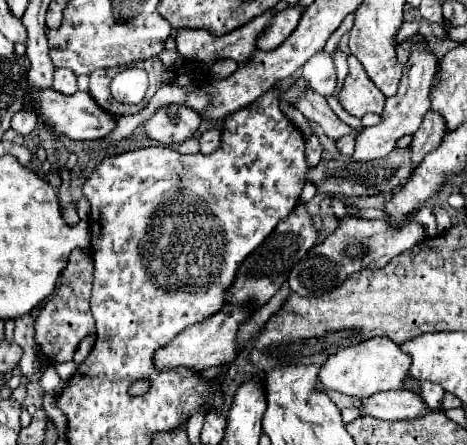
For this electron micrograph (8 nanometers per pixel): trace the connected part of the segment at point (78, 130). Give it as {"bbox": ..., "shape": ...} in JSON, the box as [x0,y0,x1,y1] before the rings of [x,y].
{"bbox":[31,90,117,140],"shape":[[[39,90],[31,94],[37,110],[41,114],[41,118],[45,118],[47,124],[51,124],[55,128],[57,134],[63,134],[71,140],[101,140],[105,136],[109,136],[115,128],[117,128],[117,116],[113,116],[111,112],[103,110],[89,92],[77,92],[73,96],[65,96],[61,92],[55,90]]]}

